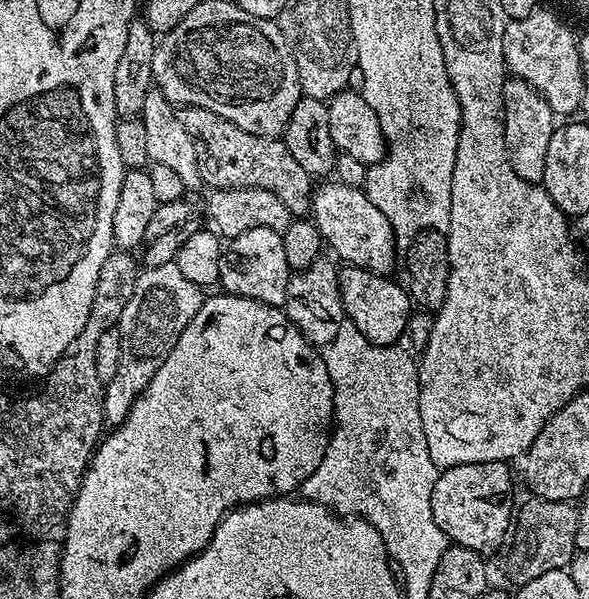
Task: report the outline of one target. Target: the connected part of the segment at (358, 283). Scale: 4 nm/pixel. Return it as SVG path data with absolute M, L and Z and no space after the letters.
M339 268L339 289L343 315L369 342L380 346L395 346L404 339L407 320L413 311L413 301L404 285L391 276L378 276L364 268Z

